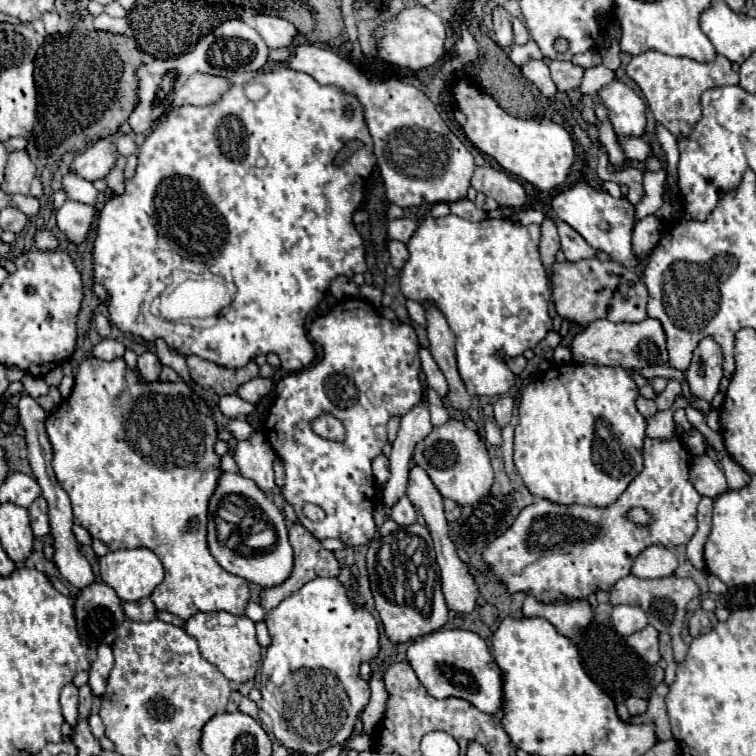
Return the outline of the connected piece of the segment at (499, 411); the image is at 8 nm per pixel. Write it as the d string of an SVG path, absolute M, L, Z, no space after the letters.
M501 397L501 399L497 399L497 403L493 405L493 407L495 407L495 421L497 421L497 425L499 425L501 429L511 421L513 405L515 405L515 399L513 399L513 397Z

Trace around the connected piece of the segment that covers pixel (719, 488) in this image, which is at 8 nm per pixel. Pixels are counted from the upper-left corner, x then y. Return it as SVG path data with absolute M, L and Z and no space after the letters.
M707 455L697 457L693 461L693 465L689 469L689 481L699 491L699 495L705 495L711 499L715 499L717 495L727 491L727 481L725 481L723 471Z

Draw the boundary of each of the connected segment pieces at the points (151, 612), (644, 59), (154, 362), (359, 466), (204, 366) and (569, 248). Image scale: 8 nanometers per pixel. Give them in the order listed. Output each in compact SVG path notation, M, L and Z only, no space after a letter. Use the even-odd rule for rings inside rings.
M141 599L141 601L133 601L133 603L123 603L123 613L129 621L153 621L155 619L155 607L151 603L151 599Z
M645 51L629 61L625 73L643 91L657 123L661 123L667 131L671 131L675 139L689 137L693 125L701 119L701 93L713 87L739 83L739 75L731 69L731 61L721 55L713 63L697 63L687 57L671 57L659 51Z
M145 351L143 355L139 355L137 359L137 367L135 367L135 373L141 377L141 381L157 381L159 379L159 373L161 373L161 363L157 359L155 353L151 351Z
M339 305L329 315L315 319L309 327L309 337L321 347L319 359L303 371L289 373L277 383L277 399L274 400L267 418L265 437L273 445L275 453L281 457L285 467L285 487L283 497L295 507L297 519L307 531L317 539L341 539L347 545L369 543L375 535L373 523L373 501L375 501L375 477L371 471L371 461L383 451L387 443L387 421L393 415L405 415L413 405L423 399L421 387L421 363L419 363L419 341L409 325L395 327L389 319L379 317L367 307L345 309ZM321 413L331 413L343 421L347 435L343 442L323 439L311 429L311 419ZM305 503L313 503L325 511L323 521L311 521L303 515Z
M189 355L187 357L187 367L191 373L191 379L207 393L215 393L215 395L235 395L237 389L251 381L253 377L259 375L259 367L255 365L255 361L247 363L241 369L227 369L227 367L219 367L211 361L199 359Z
M557 221L555 225L559 229L561 249L563 249L567 261L583 261L583 259L595 257L597 251L575 229L571 229L565 221Z

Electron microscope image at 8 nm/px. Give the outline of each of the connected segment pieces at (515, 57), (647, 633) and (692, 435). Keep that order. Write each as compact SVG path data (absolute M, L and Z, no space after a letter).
M529 41L525 45L513 45L511 47L511 53L509 53L509 59L521 67L523 63L527 63L531 59L531 53L533 53L533 47L535 47L535 41Z
M647 625L645 629L633 633L627 643L647 661L649 665L657 665L661 655L659 655L659 631L653 629L653 625Z
M697 430L687 431L686 446L694 456L701 456L705 453L705 443L703 435Z

